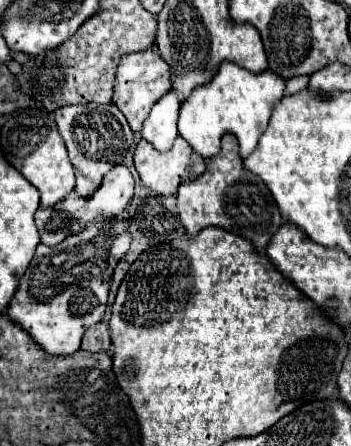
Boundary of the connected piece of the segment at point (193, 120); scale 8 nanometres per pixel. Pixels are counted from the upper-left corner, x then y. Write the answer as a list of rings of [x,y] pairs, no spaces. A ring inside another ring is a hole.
[[[224,62],[208,86],[196,88],[188,100],[184,100],[178,118],[178,134],[200,154],[204,160],[216,156],[220,152],[220,138],[230,132],[236,136],[240,146],[240,158],[248,158],[260,136],[264,134],[268,120],[272,116],[274,104],[284,96],[284,80],[272,72],[248,74],[248,70]]]

